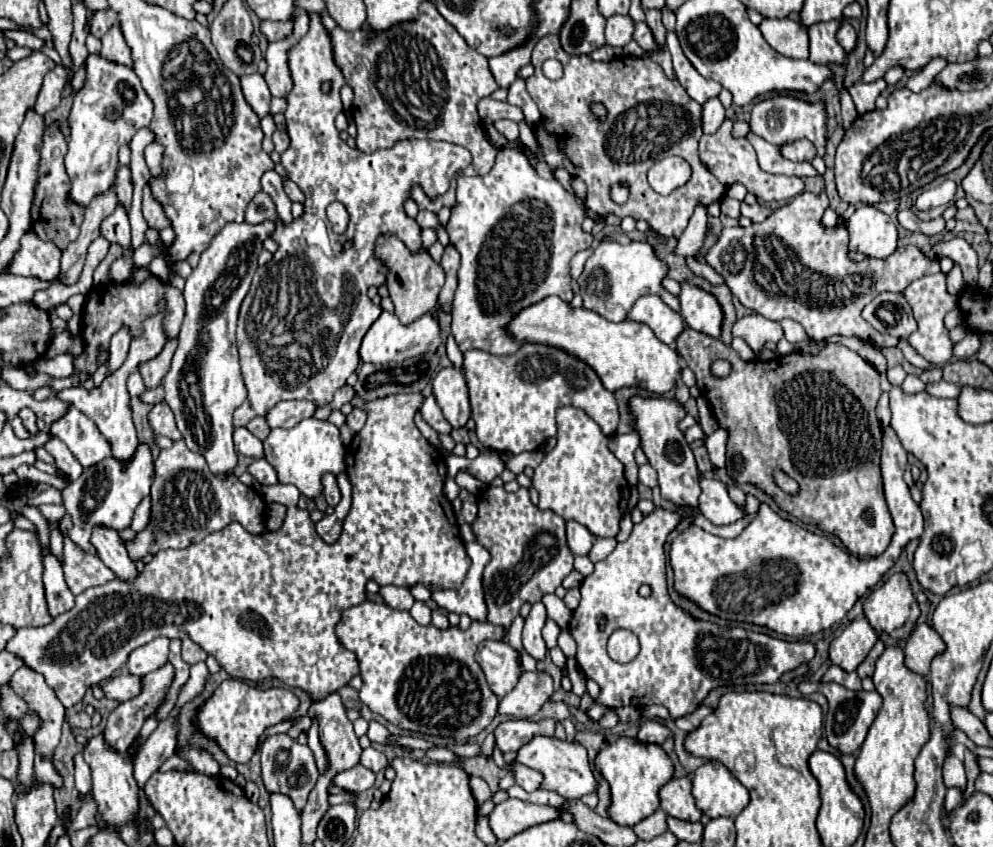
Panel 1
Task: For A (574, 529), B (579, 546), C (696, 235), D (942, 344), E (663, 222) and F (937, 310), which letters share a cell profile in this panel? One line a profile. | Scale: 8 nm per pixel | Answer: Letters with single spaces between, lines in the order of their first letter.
A B
C
D F
E

